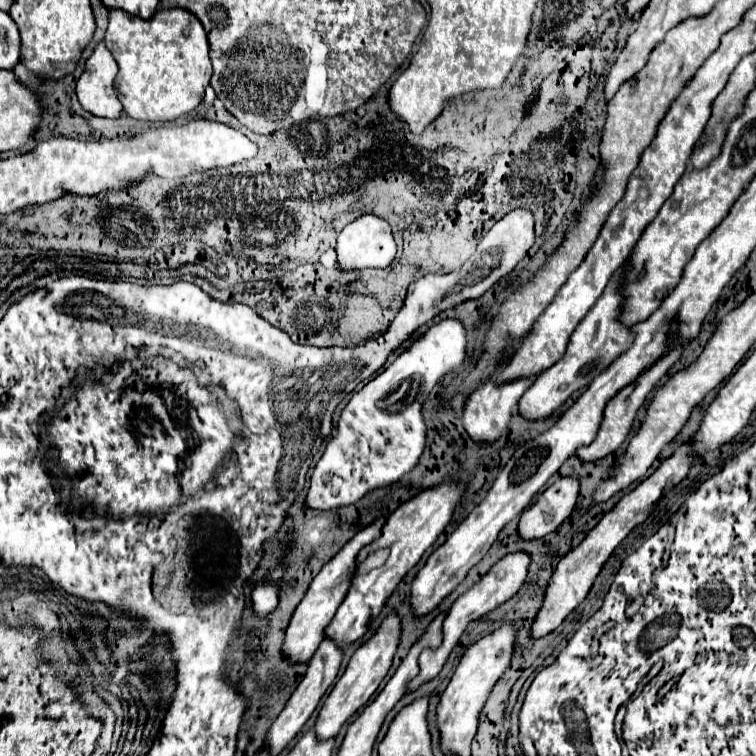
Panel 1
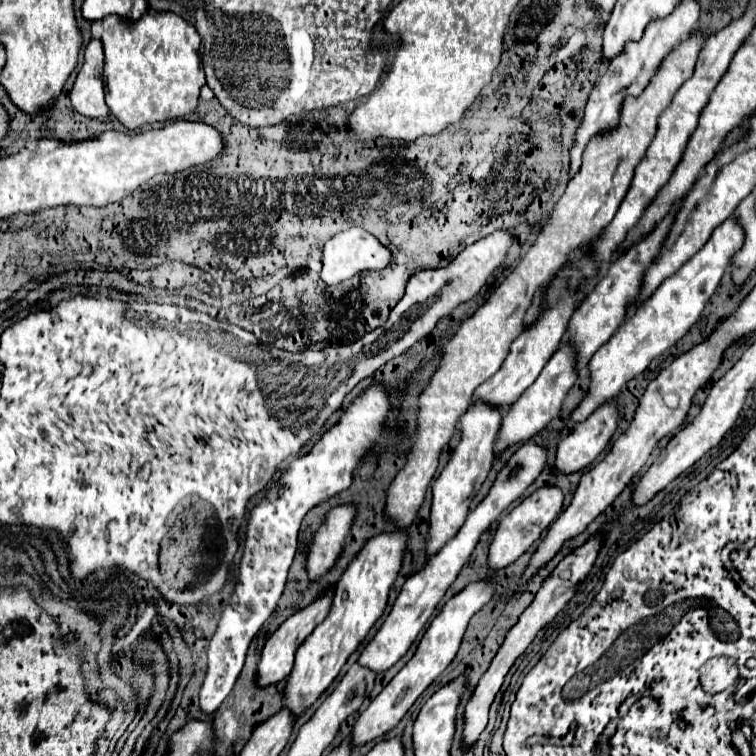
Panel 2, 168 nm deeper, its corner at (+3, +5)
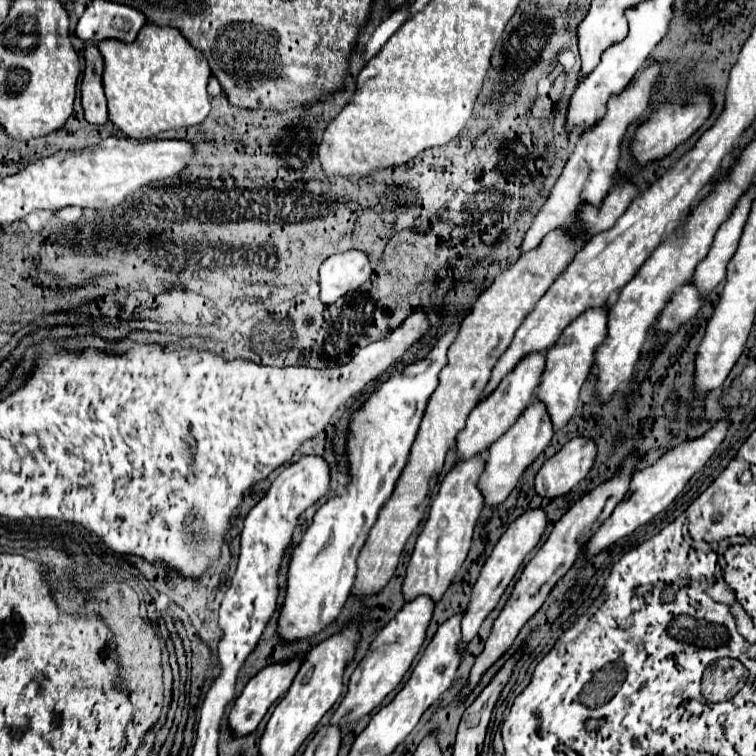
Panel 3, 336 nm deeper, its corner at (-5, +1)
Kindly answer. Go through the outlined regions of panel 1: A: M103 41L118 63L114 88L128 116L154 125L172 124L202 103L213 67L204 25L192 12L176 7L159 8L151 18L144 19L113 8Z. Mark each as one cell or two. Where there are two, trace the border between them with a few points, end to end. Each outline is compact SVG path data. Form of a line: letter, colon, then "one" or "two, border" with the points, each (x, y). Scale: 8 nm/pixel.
A: one

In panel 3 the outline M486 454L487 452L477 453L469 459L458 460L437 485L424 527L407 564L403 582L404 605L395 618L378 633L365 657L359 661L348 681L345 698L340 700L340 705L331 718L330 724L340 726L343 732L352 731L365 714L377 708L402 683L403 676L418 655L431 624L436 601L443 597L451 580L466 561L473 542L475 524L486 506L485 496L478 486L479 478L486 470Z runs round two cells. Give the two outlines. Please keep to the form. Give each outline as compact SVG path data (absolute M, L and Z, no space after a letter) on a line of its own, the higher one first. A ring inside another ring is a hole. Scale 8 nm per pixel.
M487 452L477 453L469 459L458 460L437 485L424 527L407 564L403 582L404 602L419 595L427 595L433 601L439 601L466 561L473 542L475 524L486 506L485 496L478 486L479 478L486 470L486 454Z
M419 595L411 601L404 602L395 618L391 619L378 633L365 657L359 661L359 665L348 681L345 698L340 700L340 705L332 716L330 724L340 726L345 733L352 731L365 714L377 708L383 699L402 683L403 676L409 671L413 659L418 655L425 641L425 633L431 624L435 604L436 601L427 595Z

